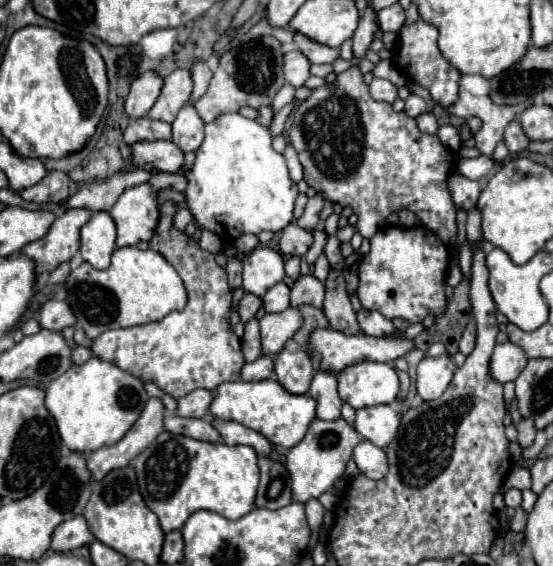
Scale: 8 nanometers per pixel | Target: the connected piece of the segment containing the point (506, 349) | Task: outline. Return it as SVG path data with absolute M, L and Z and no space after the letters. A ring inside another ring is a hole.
M511 342L499 344L495 346L489 362L491 378L499 384L511 382L515 380L515 376L519 376L519 372L523 370L523 364L527 364L527 356L523 356L523 350L519 346Z

